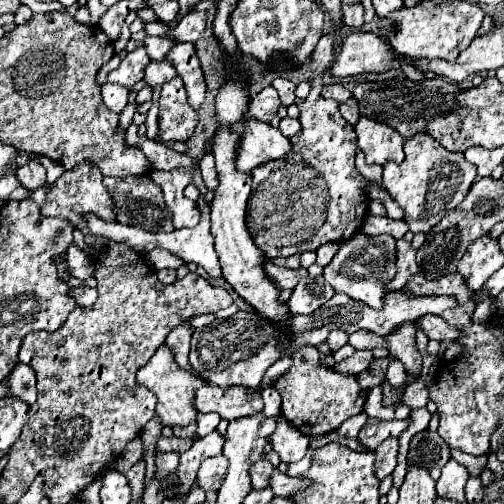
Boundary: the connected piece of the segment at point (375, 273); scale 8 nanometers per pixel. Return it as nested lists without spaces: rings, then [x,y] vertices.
[[[359,232],[357,236],[349,238],[347,242],[341,242],[337,254],[333,260],[325,266],[325,280],[333,286],[335,292],[345,292],[349,298],[365,302],[367,306],[381,310],[383,296],[387,294],[387,284],[395,278],[397,266],[395,266],[395,238],[389,234],[381,236],[367,236],[365,232]]]

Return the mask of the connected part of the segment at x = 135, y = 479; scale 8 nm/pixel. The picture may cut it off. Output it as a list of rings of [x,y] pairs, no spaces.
[[[139,460],[125,476],[129,480],[129,486],[133,488],[133,498],[141,496],[141,492],[143,492],[143,478],[145,478],[145,462]]]

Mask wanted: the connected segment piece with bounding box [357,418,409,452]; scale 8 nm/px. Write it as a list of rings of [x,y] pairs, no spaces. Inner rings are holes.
[[[369,418],[367,424],[361,428],[357,440],[365,444],[367,450],[375,452],[377,446],[391,436],[399,436],[405,428],[409,426],[409,420],[377,420],[377,418]]]

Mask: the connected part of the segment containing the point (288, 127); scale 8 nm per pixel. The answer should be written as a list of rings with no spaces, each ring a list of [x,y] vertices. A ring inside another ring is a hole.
[[[283,118],[283,120],[279,122],[279,130],[281,130],[287,138],[291,138],[291,136],[295,136],[295,134],[301,130],[301,126],[299,126],[299,120]]]

